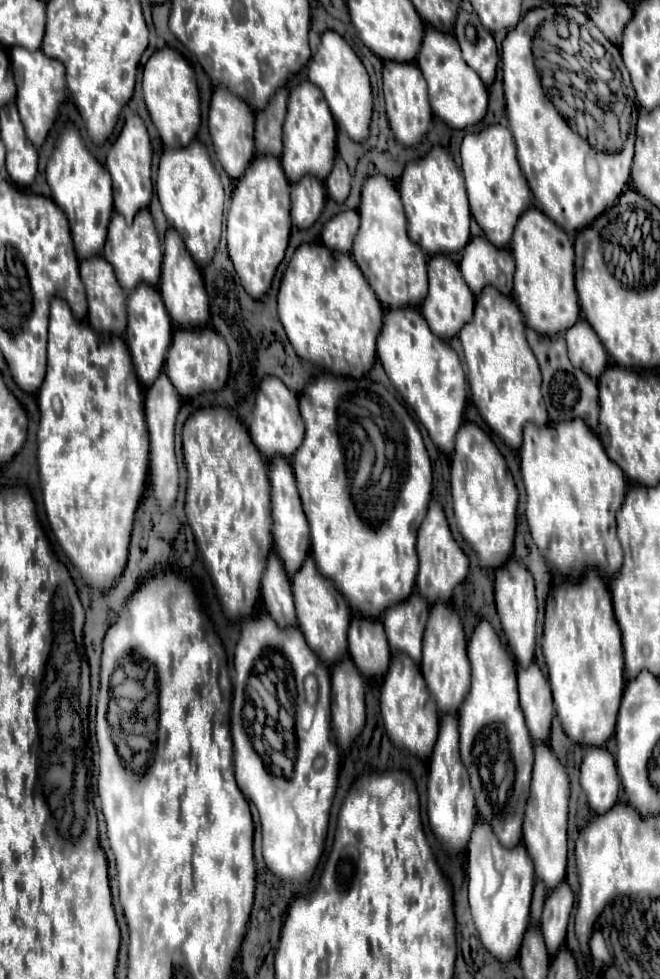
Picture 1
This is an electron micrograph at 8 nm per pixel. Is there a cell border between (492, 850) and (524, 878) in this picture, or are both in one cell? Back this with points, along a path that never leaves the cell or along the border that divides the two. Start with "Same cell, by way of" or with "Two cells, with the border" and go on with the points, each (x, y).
Same cell, by way of (509, 863)

